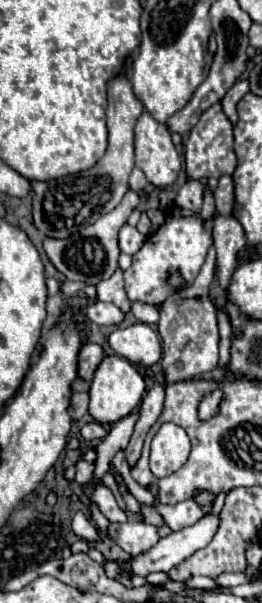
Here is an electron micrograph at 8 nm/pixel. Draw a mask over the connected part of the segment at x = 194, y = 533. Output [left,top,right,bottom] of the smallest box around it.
[103,515,219,579]

